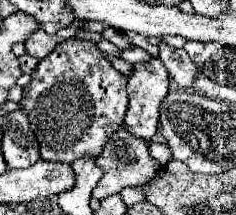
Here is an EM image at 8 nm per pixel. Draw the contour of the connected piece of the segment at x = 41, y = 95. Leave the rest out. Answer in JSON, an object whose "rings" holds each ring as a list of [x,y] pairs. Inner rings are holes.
{"rings":[[[79,38],[59,42],[49,56],[39,60],[37,68],[31,74],[31,82],[23,88],[23,98],[19,102],[39,140],[41,158],[63,164],[73,164],[75,160],[79,160],[79,156],[97,158],[99,152],[103,152],[103,144],[107,144],[111,134],[115,134],[123,124],[129,104],[125,88],[127,78],[113,68],[107,54],[97,48],[97,42]]]}

